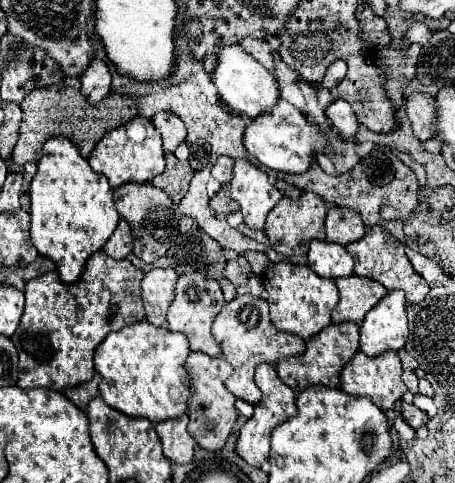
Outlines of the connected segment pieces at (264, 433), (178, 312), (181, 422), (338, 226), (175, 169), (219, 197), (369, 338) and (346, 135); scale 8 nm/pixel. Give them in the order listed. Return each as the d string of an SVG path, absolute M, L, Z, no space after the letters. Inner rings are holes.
M261 363L255 369L255 381L257 387L261 389L261 401L255 405L255 413L251 419L245 421L245 425L239 431L239 439L237 439L237 453L243 461L247 461L253 467L261 467L261 463L269 457L269 439L271 439L271 431L287 421L289 417L293 417L297 413L295 407L295 391L289 389L277 375L277 371L273 369L271 363Z
M183 273L177 279L175 299L173 299L169 313L167 313L169 329L185 333L189 343L191 343L191 351L201 351L201 353L207 353L207 355L213 355L213 357L221 355L221 349L211 335L211 323L213 323L213 319L217 317L217 313L221 311L223 305L225 305L225 299L223 299L219 281L207 277L207 273Z
M179 415L169 421L161 421L155 425L157 435L163 443L163 453L167 459L173 463L189 463L193 459L193 449L195 449L195 439L187 431L189 417Z
M331 207L325 221L327 241L347 245L351 241L359 241L365 235L363 219L355 213L355 209L347 207Z
M167 153L165 159L167 159L165 171L161 175L157 175L151 183L155 187L163 189L175 203L179 203L185 197L187 189L189 189L193 169L187 161L179 161L173 153Z
M223 185L223 187L215 193L215 197L209 201L209 205L211 205L211 209L213 209L215 213L223 213L223 215L233 213L233 211L239 211L239 203L235 203L235 201L231 199L231 195L229 195L229 185Z
M399 289L389 291L363 319L359 349L369 355L385 351L399 351L409 335L405 293Z
M335 99L327 111L325 111L327 119L331 121L331 125L339 131L339 135L343 139L353 139L355 133L357 133L357 119L355 119L355 113L351 109L351 105L343 99Z

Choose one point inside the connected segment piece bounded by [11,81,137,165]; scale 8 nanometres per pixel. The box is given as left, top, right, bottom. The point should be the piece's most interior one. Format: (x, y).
(60, 109)

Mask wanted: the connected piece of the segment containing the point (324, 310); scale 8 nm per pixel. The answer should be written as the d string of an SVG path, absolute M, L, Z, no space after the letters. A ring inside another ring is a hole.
M289 261L269 265L263 273L263 287L267 291L267 303L273 325L301 339L309 339L321 329L325 329L331 323L331 311L339 301L333 279L319 277L309 265L293 265Z

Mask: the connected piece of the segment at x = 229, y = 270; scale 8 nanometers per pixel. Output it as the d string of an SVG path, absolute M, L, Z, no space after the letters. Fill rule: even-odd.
M239 255L239 257L233 259L233 261L227 261L227 265L225 265L225 277L227 277L235 287L243 285L249 275L251 275L251 265L247 263L247 259L245 259L243 255Z

